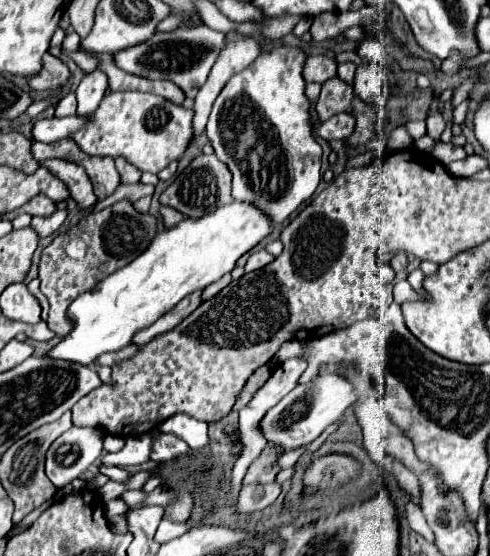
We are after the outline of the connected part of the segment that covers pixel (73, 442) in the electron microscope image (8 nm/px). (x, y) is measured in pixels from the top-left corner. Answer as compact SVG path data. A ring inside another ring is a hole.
M72 427L46 453L46 475L60 489L80 477L102 453L104 433L96 427Z

